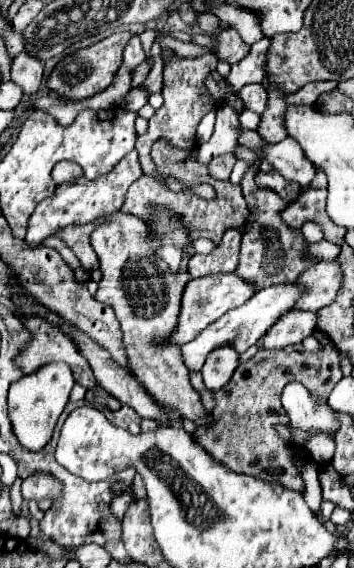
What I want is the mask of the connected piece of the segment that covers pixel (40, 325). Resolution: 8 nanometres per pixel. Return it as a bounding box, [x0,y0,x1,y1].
[17,318,97,388]

